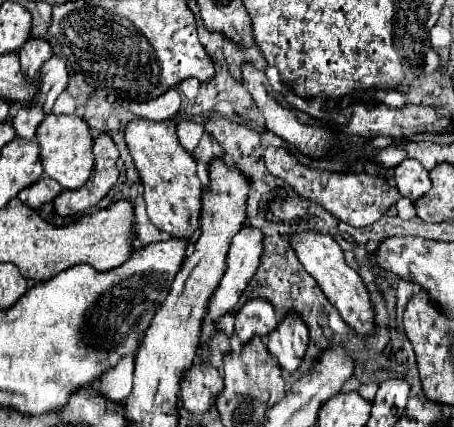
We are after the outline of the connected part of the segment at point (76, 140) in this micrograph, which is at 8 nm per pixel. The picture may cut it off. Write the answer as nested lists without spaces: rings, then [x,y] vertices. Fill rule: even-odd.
[[[48,114],[36,130],[36,142],[40,144],[40,158],[46,176],[54,178],[64,190],[76,190],[86,184],[92,174],[92,136],[84,118],[66,114]]]

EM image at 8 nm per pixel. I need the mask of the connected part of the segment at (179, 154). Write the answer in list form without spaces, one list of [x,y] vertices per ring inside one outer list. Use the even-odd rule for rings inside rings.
[[[134,118],[128,122],[124,132],[130,156],[134,158],[136,170],[144,186],[144,200],[148,208],[148,218],[158,230],[166,230],[178,238],[190,238],[192,232],[200,226],[200,198],[202,188],[196,176],[196,160],[184,150],[176,136],[174,120],[146,120]]]

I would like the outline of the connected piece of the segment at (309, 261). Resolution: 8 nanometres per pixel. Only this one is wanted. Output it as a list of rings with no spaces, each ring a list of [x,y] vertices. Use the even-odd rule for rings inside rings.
[[[304,232],[304,234],[292,234],[290,244],[298,254],[298,260],[306,268],[308,274],[318,282],[326,298],[340,310],[342,318],[358,332],[358,334],[368,334],[374,326],[374,308],[370,302],[370,294],[358,276],[356,270],[352,270],[346,260],[342,248],[334,242],[330,234],[318,234],[318,232]]]

